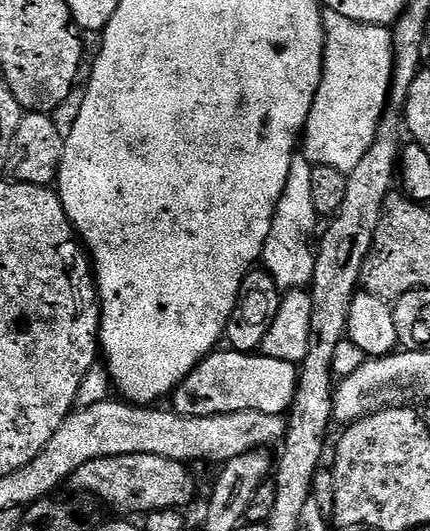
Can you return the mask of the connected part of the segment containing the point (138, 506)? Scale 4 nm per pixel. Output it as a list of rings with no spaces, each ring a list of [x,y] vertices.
[[[116,455],[104,459],[92,459],[92,463],[84,463],[68,480],[69,487],[75,494],[88,493],[101,501],[107,510],[115,509],[115,514],[130,515],[126,513],[139,513],[145,515],[152,511],[165,509],[185,510],[186,504],[194,497],[194,477],[190,474],[189,464],[176,459],[164,459],[164,455]]]

